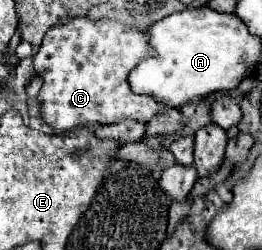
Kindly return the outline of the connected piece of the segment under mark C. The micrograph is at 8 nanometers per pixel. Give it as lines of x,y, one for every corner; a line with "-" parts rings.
72,17
62,23
56,23
46,35
44,41
34,55
34,69
36,75
42,79
42,87
38,91
40,113
42,119
56,131
70,131
74,127
88,127
88,125
112,125
124,119
134,119
148,123
154,115
164,113
168,107
158,103
150,95
136,95
128,85
128,73
146,57
152,57
154,49
148,43
148,31
128,27
114,19
98,19
92,21
88,17

